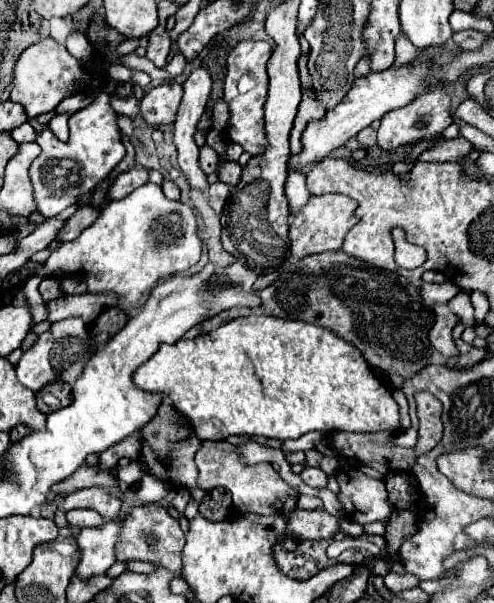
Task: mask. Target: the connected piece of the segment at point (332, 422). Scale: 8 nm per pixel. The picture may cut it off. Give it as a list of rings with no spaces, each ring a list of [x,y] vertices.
[[[248,315],[234,319],[206,335],[200,335],[196,339],[180,339],[174,345],[160,345],[158,353],[154,353],[146,363],[142,363],[134,373],[134,385],[148,393],[162,393],[164,397],[172,399],[172,405],[190,421],[196,435],[202,441],[224,441],[230,435],[252,435],[252,437],[268,437],[268,439],[298,439],[300,435],[308,431],[364,431],[364,433],[376,433],[386,429],[398,427],[398,405],[392,399],[390,391],[374,377],[368,363],[364,361],[362,353],[354,347],[342,341],[340,337],[332,335],[324,327],[316,327],[312,323],[292,321],[292,319],[280,319],[280,317],[268,317],[268,315]]]

